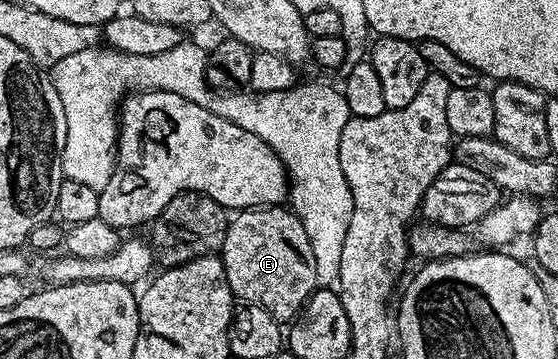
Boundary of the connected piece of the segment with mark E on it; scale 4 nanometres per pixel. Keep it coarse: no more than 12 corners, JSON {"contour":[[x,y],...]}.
{"contour":[[283,205],[228,222],[232,296],[281,325],[317,289],[305,225]]}

